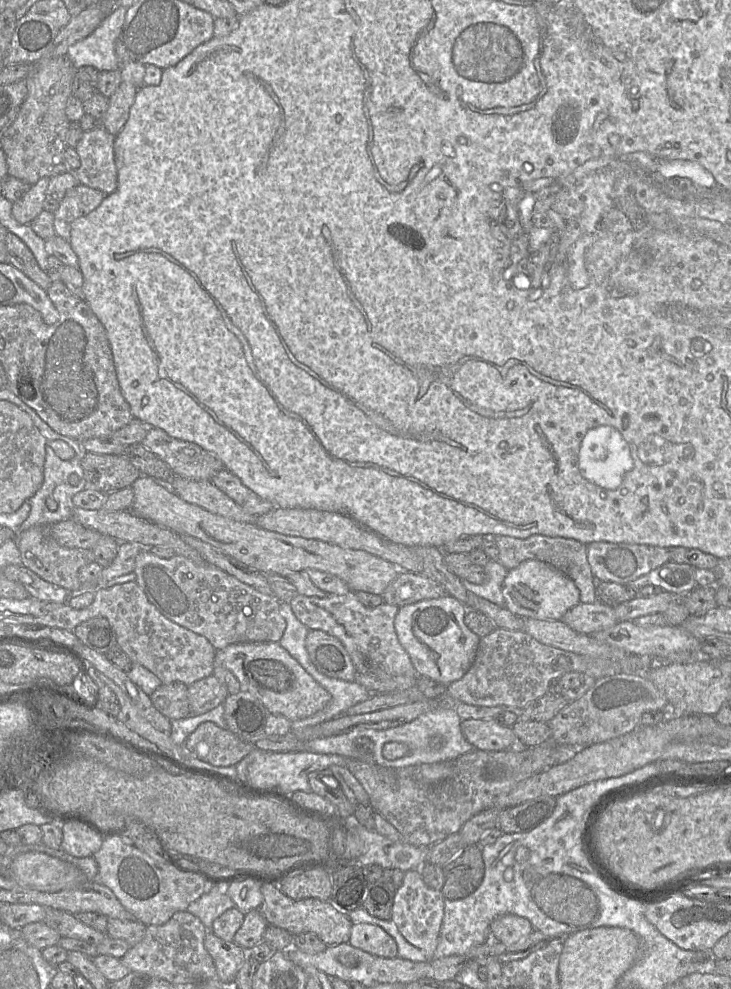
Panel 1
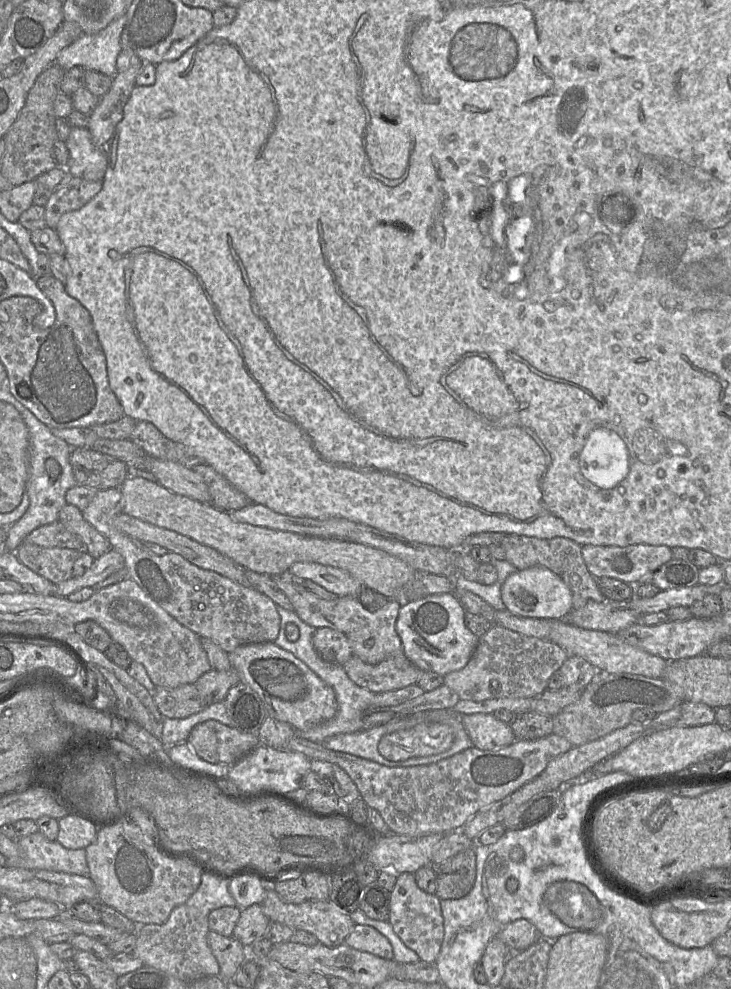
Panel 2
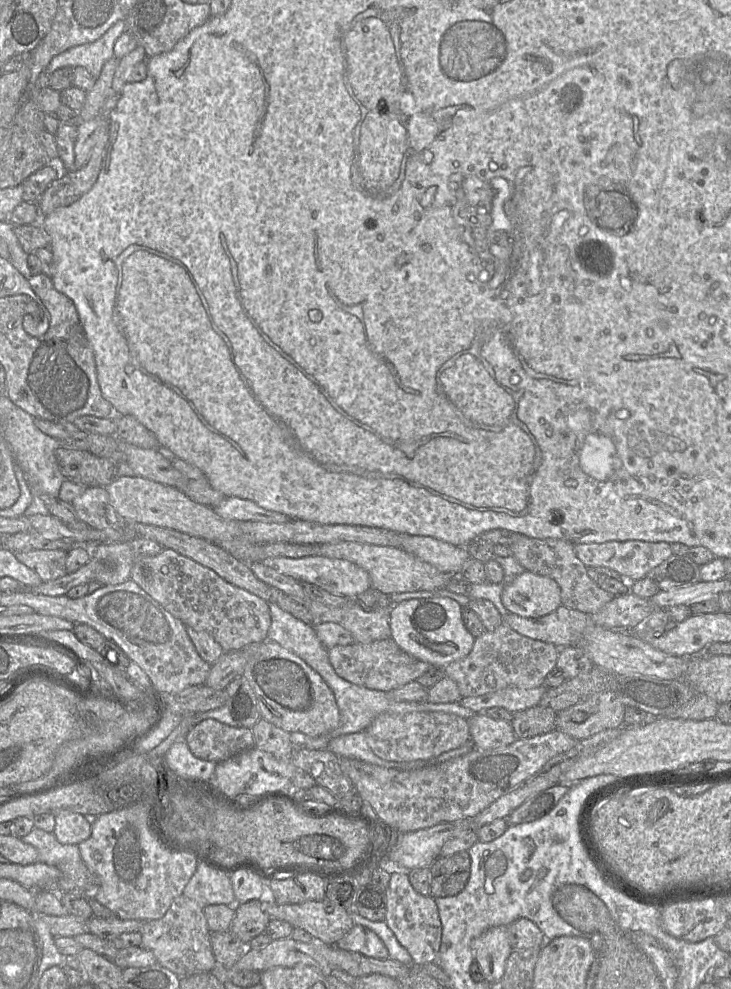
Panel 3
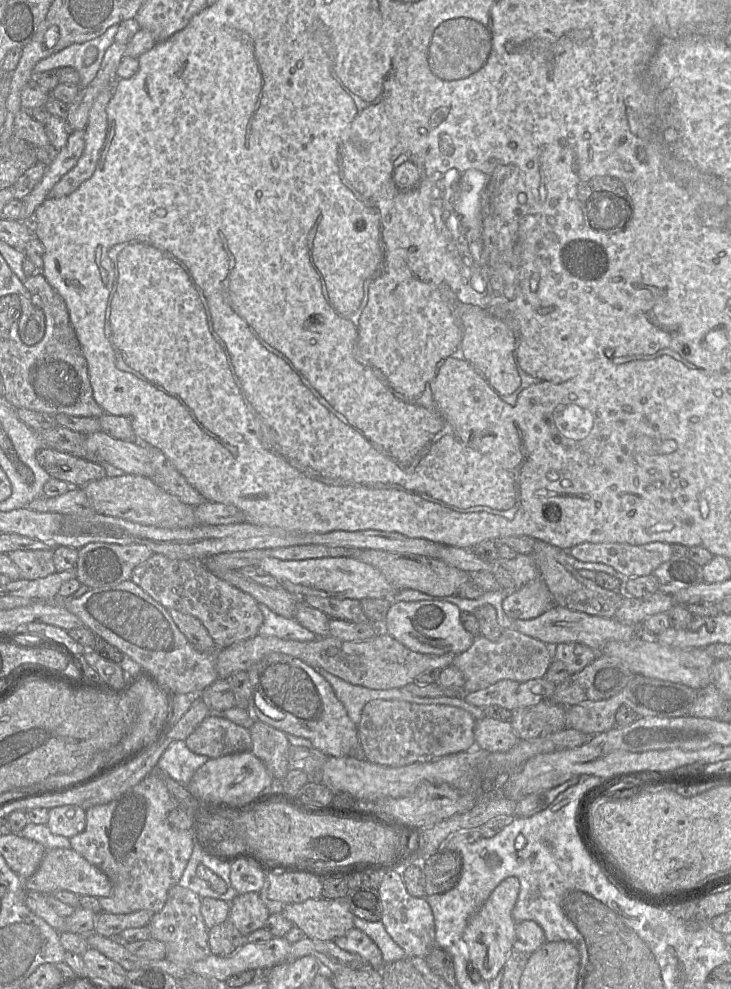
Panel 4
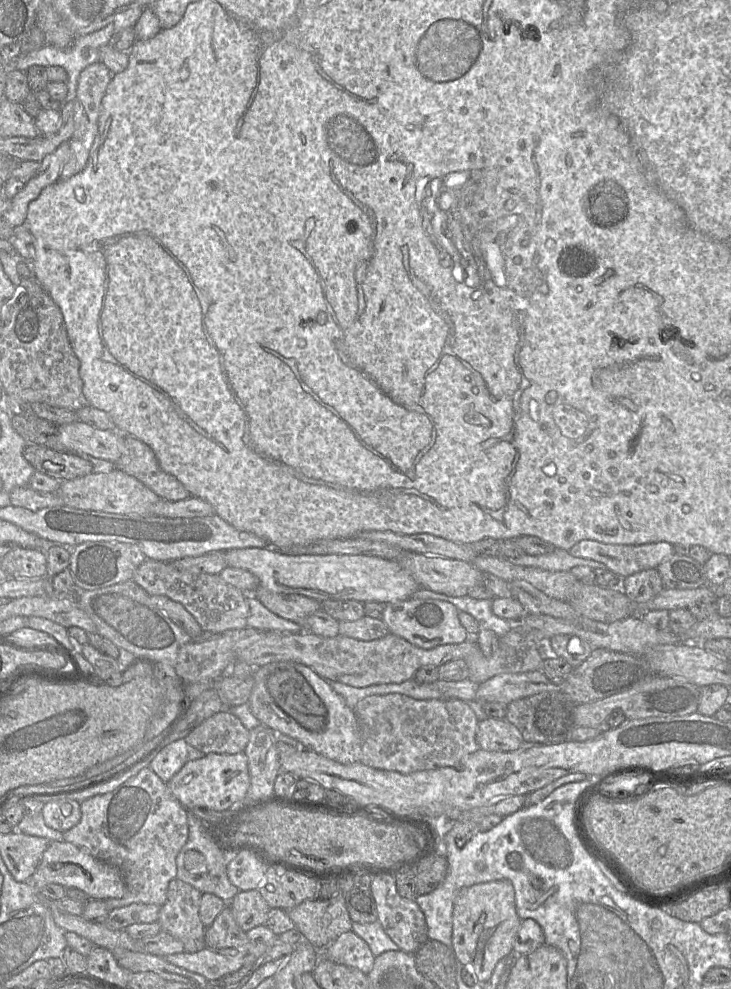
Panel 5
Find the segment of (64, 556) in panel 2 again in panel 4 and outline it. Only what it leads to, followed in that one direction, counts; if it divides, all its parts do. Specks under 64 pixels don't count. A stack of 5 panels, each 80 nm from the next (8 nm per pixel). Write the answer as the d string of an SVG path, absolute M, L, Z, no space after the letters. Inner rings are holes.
M16 550L7 554L19 568L21 579L35 580L56 572L53 550Z

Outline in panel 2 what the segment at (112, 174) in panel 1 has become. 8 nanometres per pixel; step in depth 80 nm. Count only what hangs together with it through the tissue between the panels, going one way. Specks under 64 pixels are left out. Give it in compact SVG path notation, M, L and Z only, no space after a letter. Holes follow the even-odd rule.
M71 127L65 141L69 150L66 171L87 181L103 181L108 168L108 154L92 141L88 128Z

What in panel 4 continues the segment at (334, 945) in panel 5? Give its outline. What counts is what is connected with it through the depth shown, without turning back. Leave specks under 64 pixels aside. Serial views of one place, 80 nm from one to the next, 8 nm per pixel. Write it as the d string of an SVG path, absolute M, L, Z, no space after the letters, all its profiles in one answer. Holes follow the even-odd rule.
M352 928L334 942L340 949L363 957L372 969L381 971L384 965L382 953L374 941L361 930Z

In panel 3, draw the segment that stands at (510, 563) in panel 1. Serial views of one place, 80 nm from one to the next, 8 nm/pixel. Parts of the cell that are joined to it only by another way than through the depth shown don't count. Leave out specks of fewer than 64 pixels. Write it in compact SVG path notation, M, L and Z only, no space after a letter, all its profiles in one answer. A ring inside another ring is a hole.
M514 533L509 549L512 556L534 574L547 576L557 582L561 589L562 605L579 612L593 615L614 599L614 595L600 588L588 575L587 567L577 557L574 545L559 539L537 539Z

